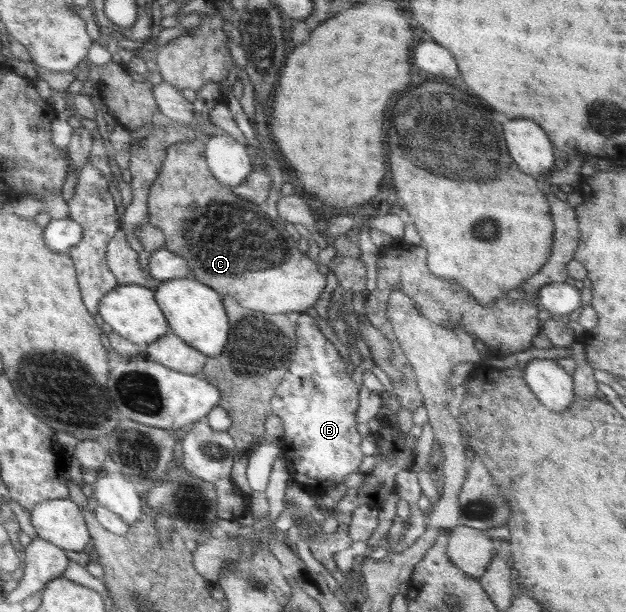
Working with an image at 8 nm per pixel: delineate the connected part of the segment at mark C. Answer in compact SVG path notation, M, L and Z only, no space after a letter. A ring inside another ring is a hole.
M198 135L194 141L180 142L168 148L156 180L150 185L147 202L149 224L164 233L163 247L180 255L187 262L187 276L198 278L198 281L211 286L222 296L231 296L244 308L268 314L284 314L284 311L293 314L311 312L326 286L326 271L323 266L317 259L308 259L308 252L302 253L299 248L295 256L288 258L288 250L292 250L294 242L290 233L276 220L269 219L265 207L238 196L231 187L222 185L214 178L204 159L206 142L208 137Z

